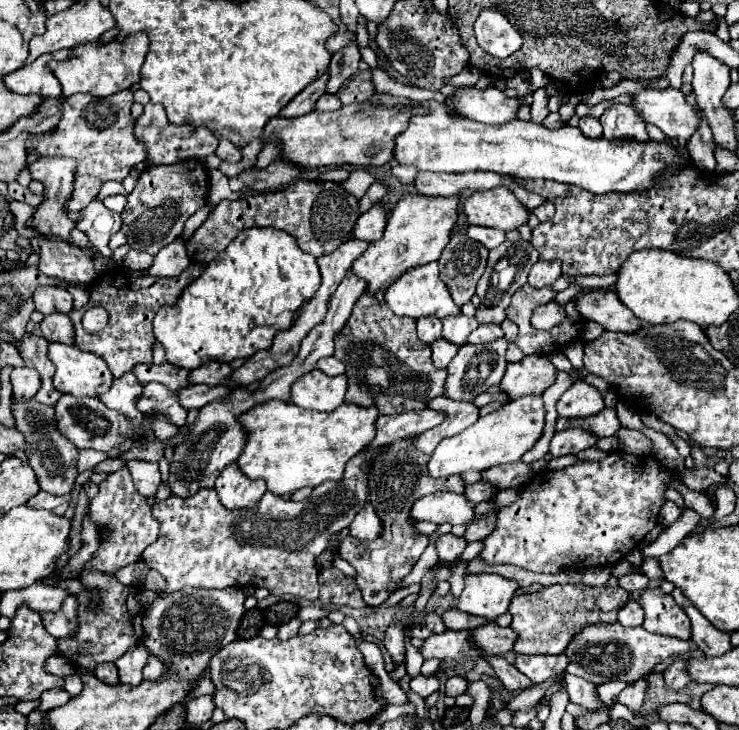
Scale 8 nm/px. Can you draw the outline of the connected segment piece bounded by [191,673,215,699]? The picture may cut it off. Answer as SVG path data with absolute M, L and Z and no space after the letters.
M207 673L207 675L203 675L203 679L199 679L199 687L195 687L195 695L191 695L191 699L199 697L199 695L213 695L213 693L215 693L215 687Z

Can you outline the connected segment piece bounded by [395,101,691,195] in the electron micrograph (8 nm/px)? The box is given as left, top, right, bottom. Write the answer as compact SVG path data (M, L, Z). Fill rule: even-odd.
M427 101L423 107L429 113L413 117L407 131L395 139L395 161L413 165L419 171L493 171L521 179L553 179L599 195L609 191L645 191L663 171L677 171L691 165L677 157L669 139L663 143L631 143L631 139L607 141L603 137L587 139L577 127L569 125L555 131L521 119L505 125L483 125L467 117L451 115L449 109L437 101Z

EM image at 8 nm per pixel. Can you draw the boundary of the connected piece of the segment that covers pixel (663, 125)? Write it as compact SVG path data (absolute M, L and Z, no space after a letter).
M673 87L665 91L641 91L635 95L633 105L647 123L657 125L669 139L689 141L701 123L701 115L695 107Z

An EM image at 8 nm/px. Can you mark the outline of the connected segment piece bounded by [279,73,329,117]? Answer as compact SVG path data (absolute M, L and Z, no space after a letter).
M325 73L323 77L319 77L317 83L311 83L309 87L305 87L287 107L281 109L279 117L301 117L301 115L307 115L315 109L315 103L317 99L323 95L325 91L325 83L327 83L329 75Z

